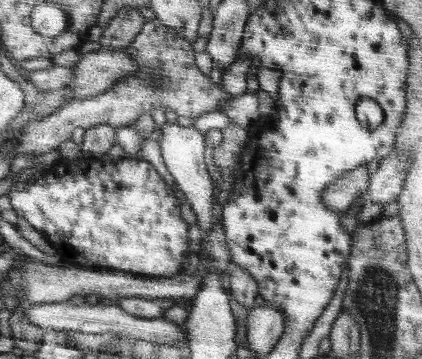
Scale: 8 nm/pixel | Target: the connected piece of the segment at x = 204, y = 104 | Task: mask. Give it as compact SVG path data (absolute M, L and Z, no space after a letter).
M160 19L148 20L136 41L124 49L139 61L139 71L119 81L116 87L102 95L66 103L41 120L34 117L29 121L30 127L22 137L22 143L16 147L16 156L34 154L38 159L45 153L58 150L62 143L72 138L78 127L90 130L98 125L109 124L120 129L135 125L146 114L153 115L156 108L171 109L180 117L192 119L208 112L220 112L218 103L224 103L234 95L216 87L204 73L198 71L190 44L186 38L180 37L180 31L176 33L173 27L164 25Z

